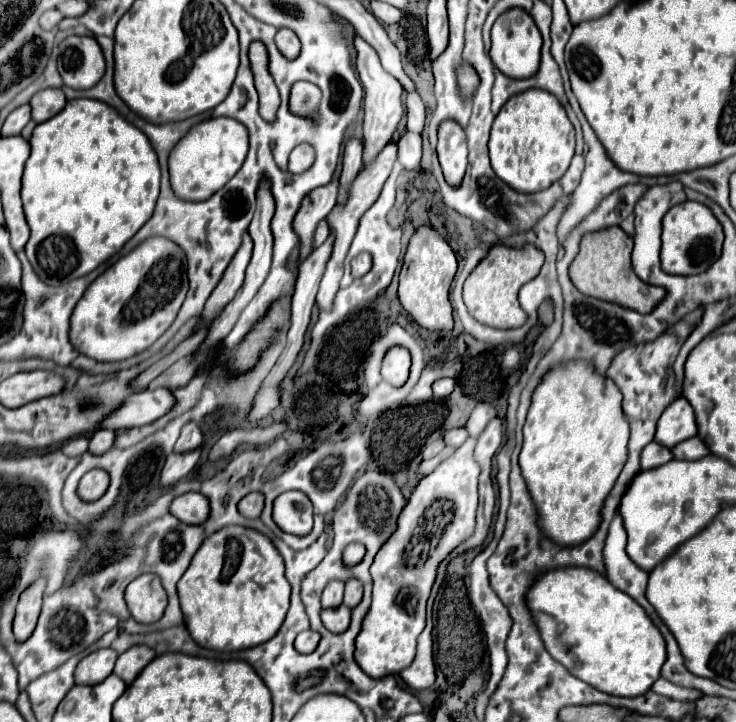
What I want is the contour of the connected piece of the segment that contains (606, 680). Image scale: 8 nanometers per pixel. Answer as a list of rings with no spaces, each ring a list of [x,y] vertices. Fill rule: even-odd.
[[[560,568],[538,576],[528,592],[528,608],[534,614],[546,650],[568,668],[570,674],[588,682],[600,692],[636,698],[652,688],[660,678],[660,668],[666,662],[666,644],[660,630],[652,624],[644,608],[640,608],[630,596],[616,590],[602,574],[590,568]]]

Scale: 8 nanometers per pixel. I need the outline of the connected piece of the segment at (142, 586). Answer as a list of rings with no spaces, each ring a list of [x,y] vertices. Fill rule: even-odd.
[[[142,574],[126,588],[130,616],[140,624],[154,624],[166,610],[166,592],[156,574]]]

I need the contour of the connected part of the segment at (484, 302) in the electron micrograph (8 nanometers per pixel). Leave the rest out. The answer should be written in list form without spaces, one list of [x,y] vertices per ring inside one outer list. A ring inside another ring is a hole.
[[[492,246],[488,256],[476,266],[476,270],[464,282],[464,304],[472,318],[480,324],[500,330],[520,328],[526,322],[526,312],[518,304],[518,290],[526,282],[534,280],[540,274],[544,264],[544,254],[534,246],[524,248],[508,248],[508,246]],[[514,302],[518,304],[514,308]]]

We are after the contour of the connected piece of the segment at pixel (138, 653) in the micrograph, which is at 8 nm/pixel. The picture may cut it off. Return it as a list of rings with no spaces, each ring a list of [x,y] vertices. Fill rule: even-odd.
[[[132,646],[130,650],[118,656],[114,674],[122,678],[126,686],[130,686],[136,680],[136,676],[142,672],[142,668],[146,668],[154,660],[154,656],[156,656],[154,650],[148,646]]]

